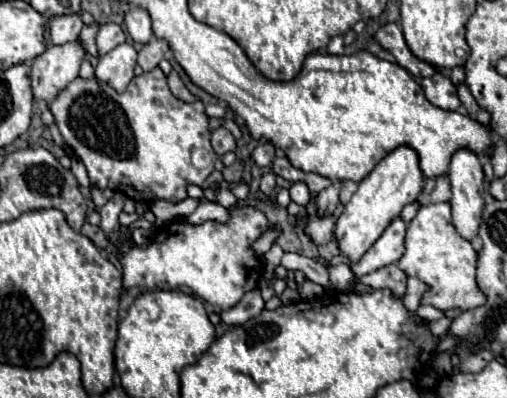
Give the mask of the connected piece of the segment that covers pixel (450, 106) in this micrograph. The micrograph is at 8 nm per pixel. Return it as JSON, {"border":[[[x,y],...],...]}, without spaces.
{"border":[[[448,76],[422,78],[422,88],[424,88],[428,102],[442,110],[456,110],[460,106],[458,96],[456,96],[456,86],[450,82]]]}

